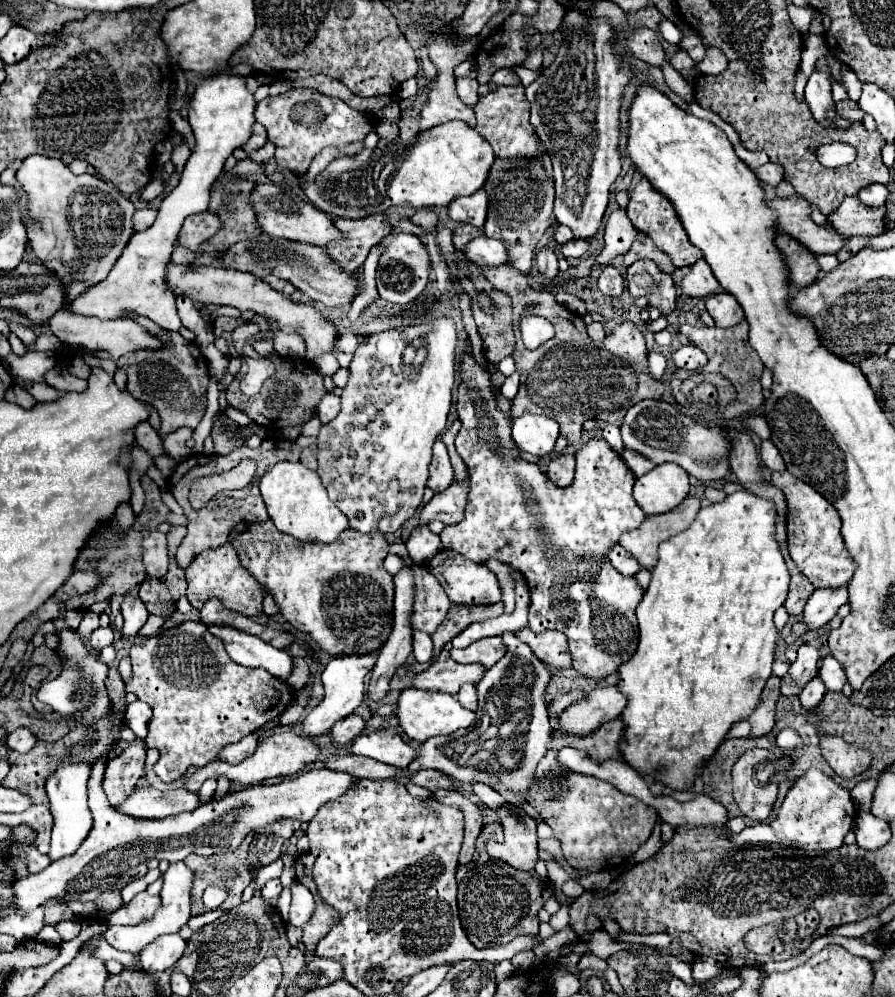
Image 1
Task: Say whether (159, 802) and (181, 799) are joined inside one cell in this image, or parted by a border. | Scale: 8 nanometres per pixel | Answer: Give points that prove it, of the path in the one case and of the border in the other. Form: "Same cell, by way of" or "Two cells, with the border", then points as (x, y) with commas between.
Same cell, by way of (170, 800)

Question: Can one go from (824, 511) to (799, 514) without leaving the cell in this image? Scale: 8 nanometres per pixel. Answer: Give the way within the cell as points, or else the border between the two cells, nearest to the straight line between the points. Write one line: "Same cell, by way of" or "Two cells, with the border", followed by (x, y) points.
Same cell, by way of (812, 511)

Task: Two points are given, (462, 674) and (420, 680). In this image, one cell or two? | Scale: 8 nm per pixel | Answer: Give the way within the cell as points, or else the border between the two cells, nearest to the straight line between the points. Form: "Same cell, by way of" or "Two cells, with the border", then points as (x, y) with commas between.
Same cell, by way of (441, 675)

